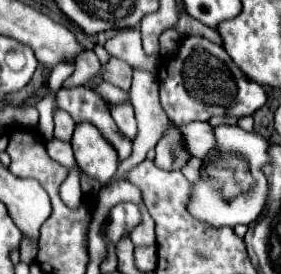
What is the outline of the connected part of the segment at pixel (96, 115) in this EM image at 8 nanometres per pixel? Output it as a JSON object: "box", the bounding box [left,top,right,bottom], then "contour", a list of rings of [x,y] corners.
{"box":[56,86,132,160],"contour":[[[86,86],[62,88],[58,92],[56,104],[58,104],[58,108],[70,112],[70,116],[76,122],[80,122],[80,120],[92,122],[102,132],[102,136],[116,148],[120,160],[126,160],[132,154],[132,140],[128,140],[128,136],[124,136],[116,128],[116,122],[110,116],[108,104],[100,94],[88,90]]]}

